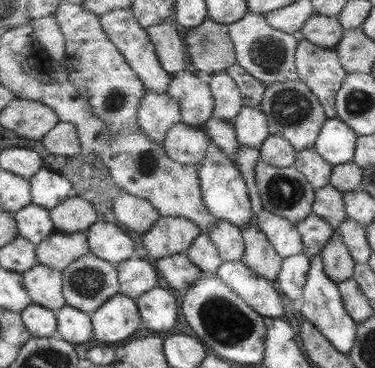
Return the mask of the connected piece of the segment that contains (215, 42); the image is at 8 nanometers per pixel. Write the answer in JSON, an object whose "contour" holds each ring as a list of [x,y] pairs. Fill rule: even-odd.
{"contour":[[[211,18],[204,24],[188,29],[185,34],[189,46],[192,69],[205,73],[221,73],[238,62],[229,25]]]}

